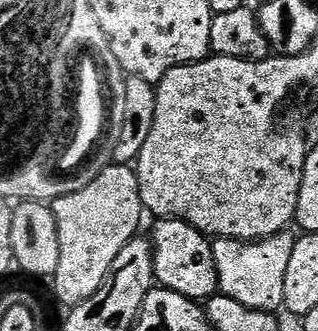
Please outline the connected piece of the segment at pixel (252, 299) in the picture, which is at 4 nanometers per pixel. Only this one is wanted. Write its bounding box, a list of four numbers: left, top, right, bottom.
[213,231,296,312]

